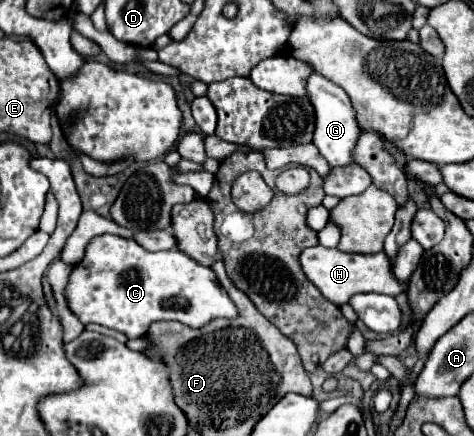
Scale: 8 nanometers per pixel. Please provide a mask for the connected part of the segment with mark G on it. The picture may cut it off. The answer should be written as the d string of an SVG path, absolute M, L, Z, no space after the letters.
M311 74L307 82L307 98L313 102L315 108L315 134L313 134L313 144L319 148L321 156L329 162L329 166L345 166L351 164L351 150L357 142L357 136L361 132L357 120L355 120L355 110L351 106L351 100L343 88L333 84L331 80L323 78L321 74Z

